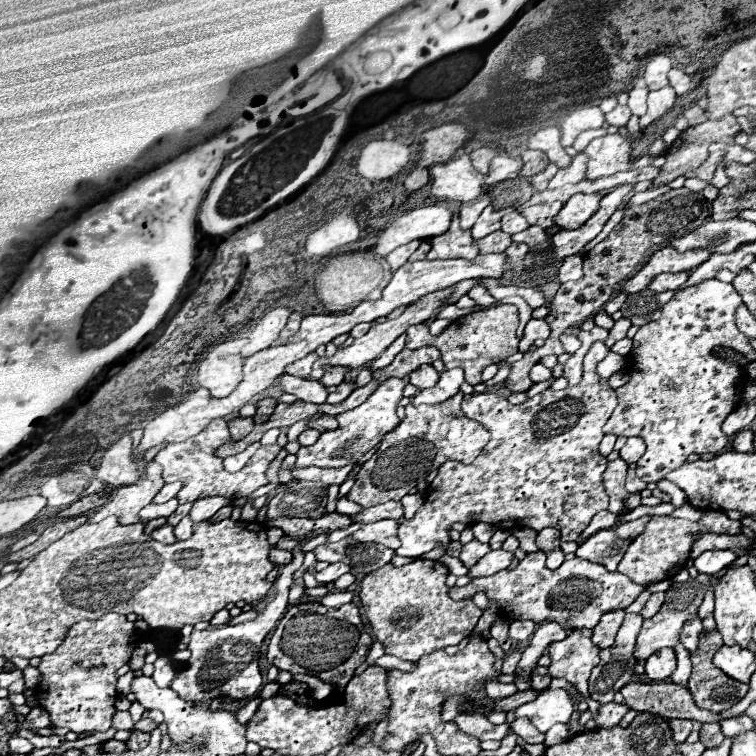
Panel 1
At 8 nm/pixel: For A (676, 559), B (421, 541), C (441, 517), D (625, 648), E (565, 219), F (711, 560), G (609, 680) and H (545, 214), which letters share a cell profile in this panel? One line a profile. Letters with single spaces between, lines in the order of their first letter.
A
B C
D G
E
F
H

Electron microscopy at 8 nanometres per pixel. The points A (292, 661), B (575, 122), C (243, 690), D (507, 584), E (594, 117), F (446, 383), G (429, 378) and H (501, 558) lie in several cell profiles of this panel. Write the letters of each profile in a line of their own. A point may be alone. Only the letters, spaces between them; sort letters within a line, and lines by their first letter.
A
B E
C
D
F
G
H

